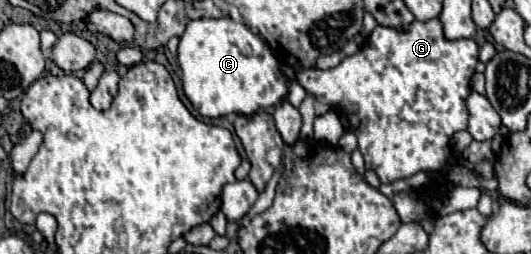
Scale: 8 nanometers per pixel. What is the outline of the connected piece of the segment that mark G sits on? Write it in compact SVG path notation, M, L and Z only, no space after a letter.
M431 19L431 21L413 21L407 29L393 29L393 27L383 27L383 25L377 25L373 31L371 31L371 43L365 45L363 49L359 49L355 55L349 55L345 57L337 67L333 69L327 69L327 71L319 71L319 69L305 69L305 67L299 67L295 69L295 79L297 83L311 95L315 95L315 99L327 107L331 107L333 111L341 113L345 119L347 119L347 127L357 135L359 139L359 151L363 153L365 157L365 167L367 169L373 169L381 183L393 183L397 179L407 179L419 171L425 171L425 173L445 173L449 171L449 167L455 161L455 155L453 155L453 147L451 147L451 137L461 131L461 129L467 129L467 119L469 119L469 111L465 109L465 97L469 97L471 93L471 87L469 87L469 81L475 73L475 65L477 65L477 43L473 39L457 39L457 41L447 41L443 37L443 29L441 29L441 23L439 19Z

